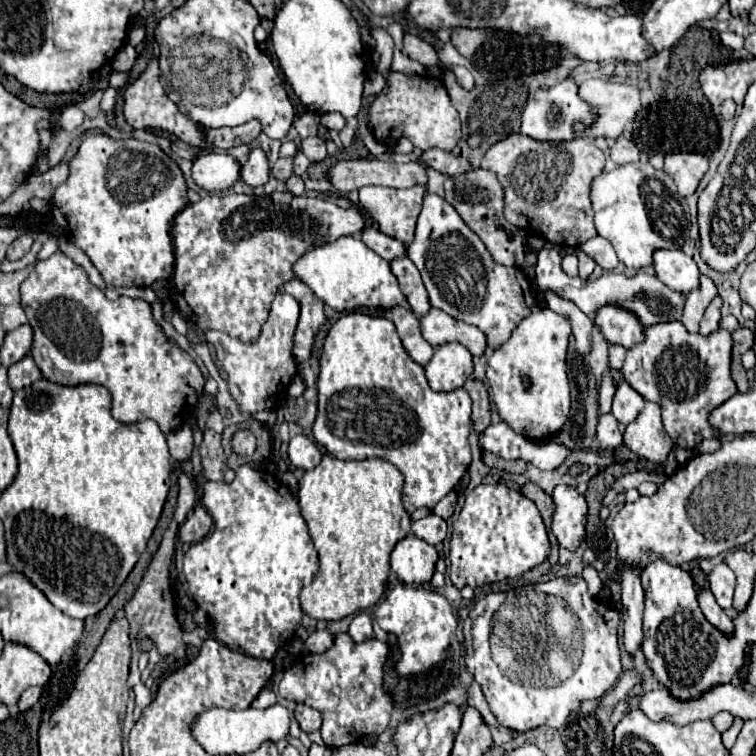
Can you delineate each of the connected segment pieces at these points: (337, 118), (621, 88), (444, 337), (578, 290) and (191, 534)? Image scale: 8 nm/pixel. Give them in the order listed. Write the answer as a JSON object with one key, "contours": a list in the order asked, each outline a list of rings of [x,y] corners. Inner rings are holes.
{"contours":[[[[325,113],[325,115],[321,117],[321,123],[323,123],[327,129],[337,129],[337,131],[341,131],[341,129],[347,125],[345,117],[339,115],[339,113]]],[[[587,79],[579,85],[579,97],[583,101],[591,103],[591,111],[595,111],[595,119],[591,121],[591,125],[575,123],[575,135],[587,137],[587,139],[597,139],[597,137],[617,139],[623,133],[623,129],[633,121],[635,113],[639,111],[639,89],[631,87],[631,85],[623,85],[623,83]]],[[[431,309],[427,315],[419,317],[419,327],[421,327],[421,335],[423,339],[431,345],[431,347],[439,347],[451,341],[459,341],[461,345],[465,345],[471,355],[483,355],[483,351],[487,349],[485,343],[485,335],[465,323],[465,321],[457,321],[453,317],[449,317],[445,311],[439,309]]],[[[545,247],[539,253],[539,261],[537,261],[537,269],[535,269],[535,283],[541,291],[551,289],[559,297],[573,301],[585,315],[593,317],[597,309],[605,307],[605,305],[615,305],[615,307],[623,307],[625,311],[635,311],[635,317],[639,319],[639,323],[643,323],[643,327],[651,327],[655,323],[667,323],[667,321],[681,321],[681,317],[683,317],[683,303],[685,303],[687,295],[683,295],[679,291],[671,291],[655,275],[637,271],[637,275],[627,277],[623,273],[611,271],[609,275],[603,275],[597,279],[569,277],[561,269],[561,259],[563,257],[557,249]]],[[[197,505],[193,513],[187,517],[187,521],[181,525],[179,539],[181,541],[201,541],[211,533],[211,527],[213,527],[211,515],[201,505]]]]}

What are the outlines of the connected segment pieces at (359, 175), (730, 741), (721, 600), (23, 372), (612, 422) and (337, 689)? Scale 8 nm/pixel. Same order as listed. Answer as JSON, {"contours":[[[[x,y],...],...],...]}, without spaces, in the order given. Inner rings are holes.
{"contours":[[[[351,159],[337,161],[329,171],[329,181],[335,189],[349,193],[365,185],[385,185],[385,187],[413,187],[425,185],[425,167],[417,161],[413,163],[393,163],[381,159]]],[[[735,719],[733,727],[723,733],[723,747],[731,749],[731,747],[735,745],[735,739],[737,739],[737,735],[739,735],[739,731],[741,731],[741,725],[743,725],[743,721],[741,721],[741,719]]],[[[719,563],[719,565],[715,565],[713,571],[709,573],[707,581],[709,581],[709,587],[711,587],[717,603],[719,603],[723,609],[729,609],[731,603],[733,603],[735,573],[733,573],[725,563]]],[[[25,355],[21,361],[13,363],[9,367],[9,385],[13,391],[19,391],[23,387],[29,387],[31,383],[42,377],[39,367],[35,365],[31,355]]],[[[601,415],[599,417],[597,439],[603,447],[619,447],[623,443],[621,431],[617,429],[617,419],[613,415]]],[[[337,633],[333,647],[321,655],[299,659],[285,671],[279,683],[279,695],[301,701],[317,709],[323,717],[321,737],[329,747],[357,743],[365,735],[381,735],[393,713],[393,697],[383,689],[383,667],[389,657],[389,645],[379,639],[355,643],[347,633]]]]}

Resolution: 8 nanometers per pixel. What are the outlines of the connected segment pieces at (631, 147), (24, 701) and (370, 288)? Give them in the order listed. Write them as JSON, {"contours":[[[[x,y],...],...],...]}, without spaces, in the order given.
{"contours":[[[[619,137],[615,141],[615,145],[611,147],[611,155],[609,155],[617,165],[625,165],[631,161],[639,161],[639,149],[635,147],[635,143],[631,139]]],[[[29,687],[29,689],[21,695],[21,699],[19,699],[19,709],[21,709],[21,711],[31,709],[31,707],[39,701],[39,697],[41,697],[41,687]]],[[[347,235],[333,243],[319,245],[307,251],[293,263],[293,273],[301,279],[325,305],[335,311],[355,311],[361,307],[391,309],[405,301],[395,275],[389,269],[389,261],[373,253],[359,237]]]]}

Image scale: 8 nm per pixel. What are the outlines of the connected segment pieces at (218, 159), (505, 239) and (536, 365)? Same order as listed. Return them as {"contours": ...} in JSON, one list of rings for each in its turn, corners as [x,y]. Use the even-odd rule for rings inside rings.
{"contours":[[[[201,153],[193,163],[191,175],[193,181],[213,193],[213,191],[227,191],[239,179],[241,165],[231,155],[217,155],[217,153]]],[[[477,167],[455,177],[447,177],[443,187],[445,187],[445,201],[451,203],[455,211],[461,215],[461,219],[479,235],[479,239],[485,243],[493,259],[505,267],[521,267],[525,257],[523,237],[519,229],[503,217],[503,189],[497,175],[483,167]]],[[[549,309],[535,311],[515,327],[513,335],[487,361],[487,381],[501,419],[529,439],[551,437],[569,417],[571,389],[565,365],[569,337],[571,325],[563,315]]]]}

